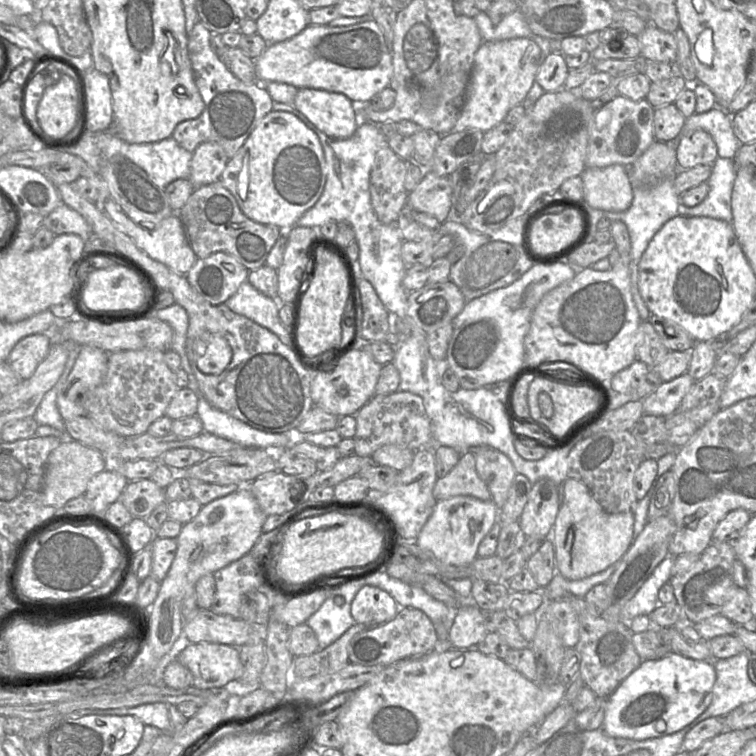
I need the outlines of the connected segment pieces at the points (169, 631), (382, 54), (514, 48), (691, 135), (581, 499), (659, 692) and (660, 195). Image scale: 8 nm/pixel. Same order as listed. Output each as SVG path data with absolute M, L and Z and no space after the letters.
M238 490L215 499L202 508L190 522L183 524L176 538L177 549L166 577L160 582L158 595L147 611L147 641L155 657L163 657L182 633L182 600L188 590L206 574L213 574L248 554L262 534L266 515L249 490Z
M374 19L349 25L329 26L309 24L292 38L268 44L255 59L257 82L282 82L296 88L322 89L346 95L356 105L368 104L370 99L388 87L393 76L392 55L384 34Z
M529 38L484 41L475 53L472 73L466 91L466 101L452 131L479 129L486 132L504 122L507 113L525 99L535 82L536 75L545 57L537 43Z
M704 130L687 132L676 141L676 160L679 170L698 165L712 166L717 158L717 146L711 135Z
M567 478L563 486L564 501L551 531L556 572L567 580L581 580L606 570L622 558L634 540L634 514L605 512L588 487L578 480Z
M673 652L658 660L642 660L639 667L607 698L601 729L608 736L632 740L663 737L678 732L692 723L710 705L715 680L713 660L693 660Z
M664 178L655 186L651 188L634 188L633 190L633 201L631 206L623 212L608 212L598 209L589 209L591 216L591 229L588 242L593 242L593 238L597 233L597 224L601 219L608 219L611 222L621 221L628 229L631 254L630 254L630 283L631 293L634 303L638 309L640 318L642 321L647 321L651 316L647 309L645 302L643 301L639 289L638 289L638 264L641 256L646 250L649 242L656 234L656 232L671 218L678 215L678 206L680 203L680 196L675 193L673 186L673 178Z

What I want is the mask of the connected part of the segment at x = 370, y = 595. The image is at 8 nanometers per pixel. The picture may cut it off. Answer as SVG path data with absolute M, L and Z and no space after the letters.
M363 586L351 603L351 615L356 623L378 626L391 621L400 606L385 590L375 586Z

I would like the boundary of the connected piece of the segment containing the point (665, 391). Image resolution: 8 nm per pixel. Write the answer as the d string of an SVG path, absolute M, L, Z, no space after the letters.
M687 372L668 382L662 382L655 391L641 400L644 414L665 418L671 416L694 383L695 380Z

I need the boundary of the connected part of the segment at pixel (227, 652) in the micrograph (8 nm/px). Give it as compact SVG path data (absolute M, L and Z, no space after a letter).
M191 643L176 661L192 673L193 685L201 689L233 686L244 672L239 649L221 643Z

